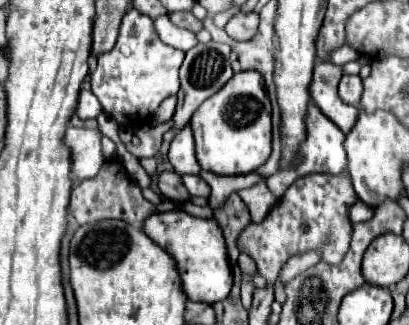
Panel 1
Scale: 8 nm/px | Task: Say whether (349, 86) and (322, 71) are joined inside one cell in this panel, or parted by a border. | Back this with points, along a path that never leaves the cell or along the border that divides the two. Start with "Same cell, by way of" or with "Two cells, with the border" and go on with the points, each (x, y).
Two cells, with the border (344, 75), (341, 78), (341, 81), (338, 85), (339, 96), (341, 97), (341, 100), (343, 100), (343, 102), (358, 107)

